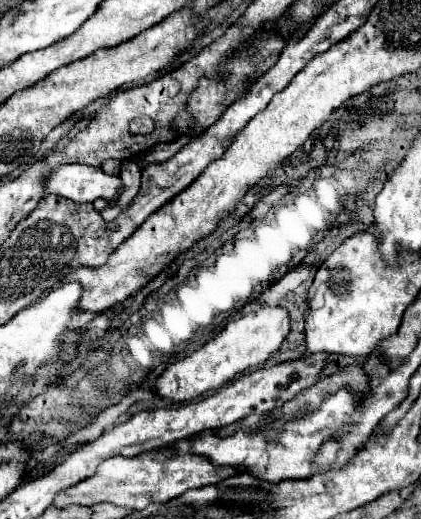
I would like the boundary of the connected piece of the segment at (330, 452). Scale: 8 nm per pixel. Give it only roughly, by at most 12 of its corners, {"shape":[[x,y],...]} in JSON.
{"shape":[[327,441],[319,455],[317,463],[323,469],[335,461],[339,443]]}

